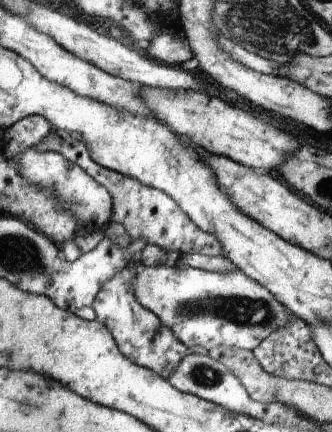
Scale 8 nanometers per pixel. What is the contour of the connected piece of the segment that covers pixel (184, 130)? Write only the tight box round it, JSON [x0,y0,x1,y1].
[142,87,299,173]

